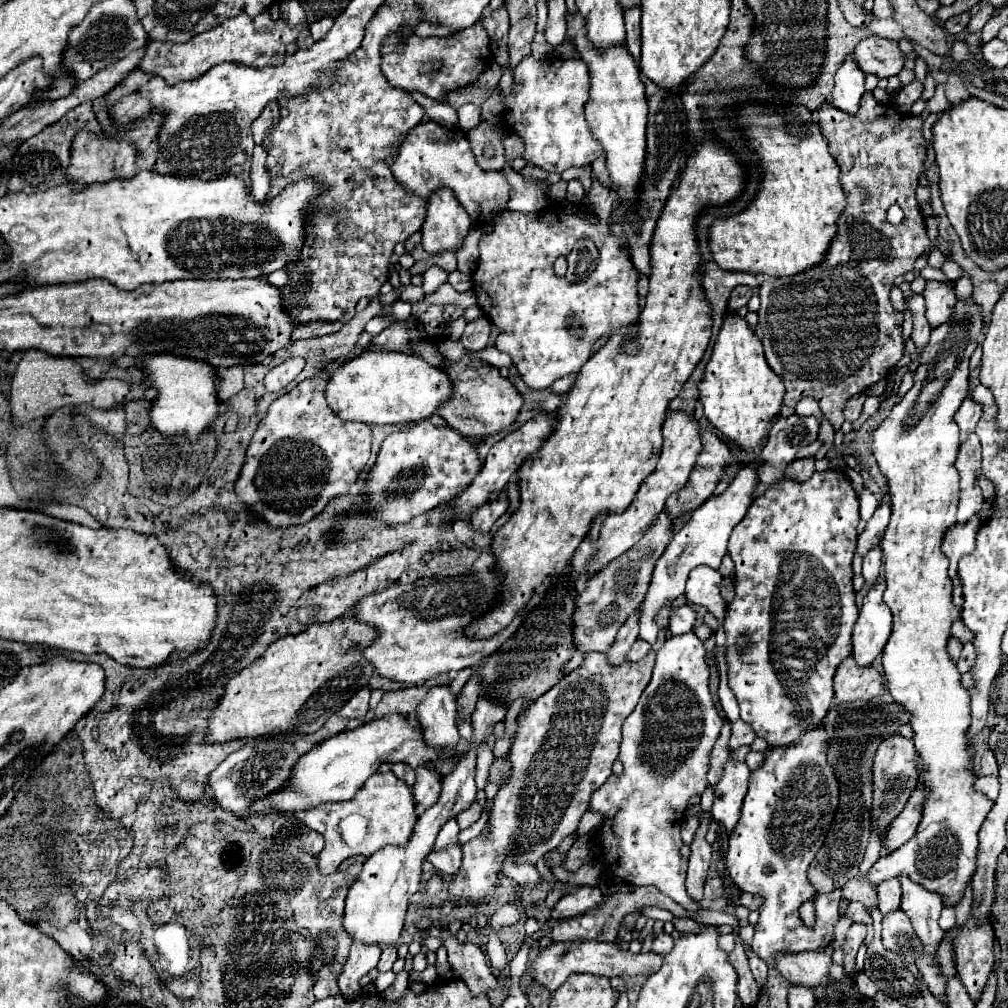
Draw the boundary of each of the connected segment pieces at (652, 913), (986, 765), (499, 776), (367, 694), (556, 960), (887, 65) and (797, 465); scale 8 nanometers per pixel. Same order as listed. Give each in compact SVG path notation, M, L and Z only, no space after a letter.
M656 906L643 908L641 910L641 914L646 916L647 918L660 920L663 921L664 923L672 922L672 920L674 919L674 916L673 914L671 914L671 912L665 909L658 908Z
M985 750L981 756L981 776L997 776L997 760L991 750Z
M495 758L495 762L489 768L489 782L495 782L497 786L503 786L511 774L511 762L507 758Z
M363 688L359 690L341 710L343 718L365 718L369 712L369 698L371 698L371 690Z
M573 940L573 942L553 942L549 944L529 966L531 978L545 986L549 994L553 994L567 976L579 974L579 972L589 972L589 974L599 974L599 976L651 976L657 972L657 966L661 966L663 956L657 956L653 952L641 952L641 954L631 954L629 950L619 950L615 944L609 942L597 942L597 940Z
M879 36L861 40L853 60L861 66L863 74L875 74L877 78L891 78L903 70L903 54L897 42Z
M801 458L801 460L795 460L791 466L789 466L791 474L797 478L797 480L807 480L811 478L811 474L815 472L815 460L813 458Z

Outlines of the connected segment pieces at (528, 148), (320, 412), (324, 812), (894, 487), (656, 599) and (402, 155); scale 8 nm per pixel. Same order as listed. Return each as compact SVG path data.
M525 56L515 68L513 68L513 90L511 94L503 94L503 122L505 128L513 134L517 134L523 144L525 144L525 152L523 152L523 160L529 164L535 164L547 172L565 172L571 166L589 166L591 162L595 162L605 150L601 148L599 140L591 134L587 120L585 120L585 100L589 94L589 72L585 62L581 62L579 58L559 58L559 56L551 56L551 58L533 58L533 56Z
M325 370L317 378L305 380L287 394L279 396L259 422L259 428L255 430L251 446L247 450L247 460L237 480L235 492L241 502L245 502L253 512L263 516L271 528L307 524L325 508L331 498L347 492L347 488L355 482L357 474L369 460L371 428L363 422L345 422L327 406L325 386L329 380L329 372L331 370Z
M377 772L367 778L363 788L347 802L325 802L315 810L299 810L295 816L325 838L325 848L317 856L323 872L335 872L351 856L371 856L387 844L405 844L417 822L413 792L391 772Z
M971 300L957 302L955 318L931 330L931 340L921 352L921 366L915 372L913 388L903 396L903 400L891 410L891 414L873 434L873 454L883 476L887 478L893 510L891 522L881 540L887 580L887 590L883 598L893 614L893 630L883 648L883 674L887 678L887 688L893 700L901 704L911 716L913 742L919 756L917 772L919 784L923 784L925 788L925 800L917 834L909 842L893 850L889 856L879 858L873 870L869 870L869 878L873 878L873 884L879 884L885 878L905 874L923 888L937 892L941 896L941 904L949 908L955 908L961 902L965 888L977 870L977 834L989 810L993 808L993 802L983 792L977 792L973 788L977 780L977 774L973 772L975 746L967 740L967 730L971 726L971 696L969 690L961 686L961 672L947 654L951 626L955 620L961 618L961 612L953 604L953 584L947 574L949 560L941 552L943 534L949 526L955 524L959 502L959 474L955 470L955 458L959 452L959 430L953 422L953 414L967 398L969 358L977 346L977 336L981 330L983 320L979 316L979 308Z
M745 466L737 472L735 480L729 484L729 488L721 494L721 496L713 496L709 498L703 506L699 506L689 522L673 534L669 546L665 548L663 556L657 560L657 566L653 570L653 580L649 586L649 592L641 604L641 622L639 622L639 636L645 638L649 644L657 642L657 634L659 634L659 626L655 624L655 616L659 612L661 606L665 606L667 602L673 602L675 598L679 598L685 590L685 582L689 572L699 566L699 564L707 564L713 568L719 568L723 556L727 553L727 544L731 530L743 520L743 516L747 514L747 508L753 502L753 468Z
M433 120L421 122L407 132L389 168L393 170L393 176L409 188L409 194L427 198L427 194L437 186L451 188L459 204L471 214L471 220L481 224L485 224L493 212L509 202L509 184L505 174L481 170L469 148L465 132L459 128L443 128Z

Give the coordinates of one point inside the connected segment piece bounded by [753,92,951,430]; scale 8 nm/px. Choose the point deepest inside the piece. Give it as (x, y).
(844, 336)

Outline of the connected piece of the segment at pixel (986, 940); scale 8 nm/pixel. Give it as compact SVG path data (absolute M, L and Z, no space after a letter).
M969 916L967 924L955 938L955 956L961 982L965 984L971 1000L979 1002L995 966L991 924L987 922L977 926L973 916Z

